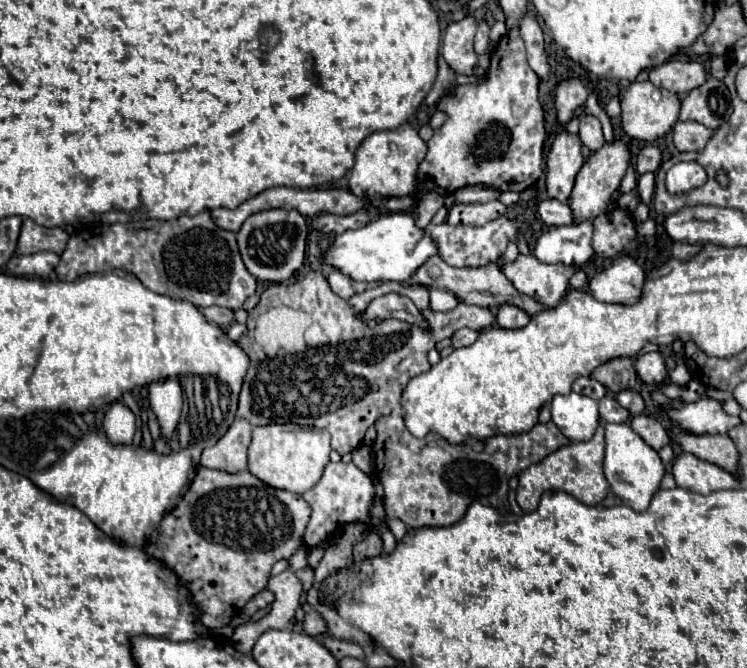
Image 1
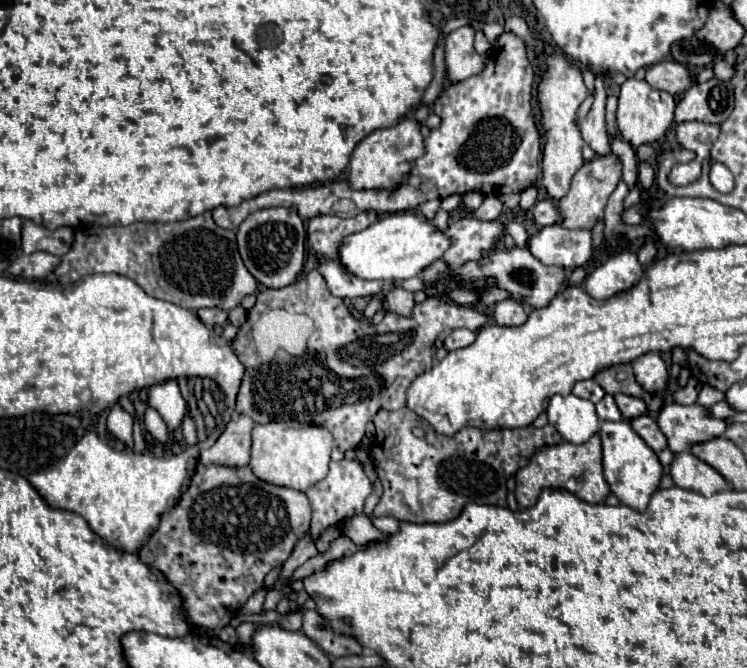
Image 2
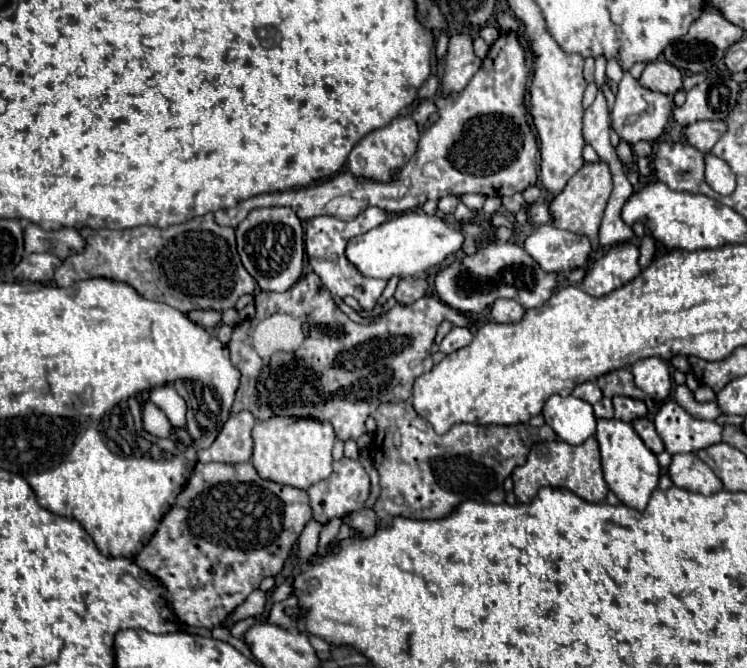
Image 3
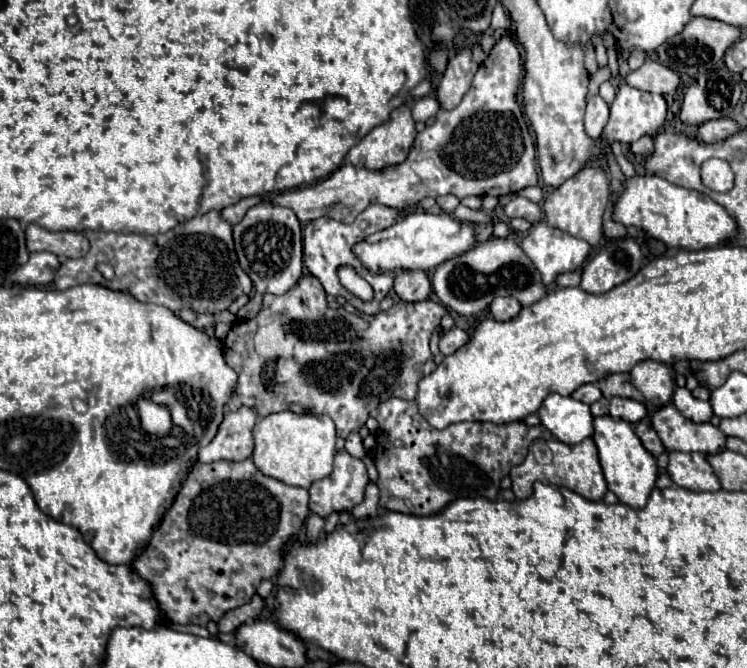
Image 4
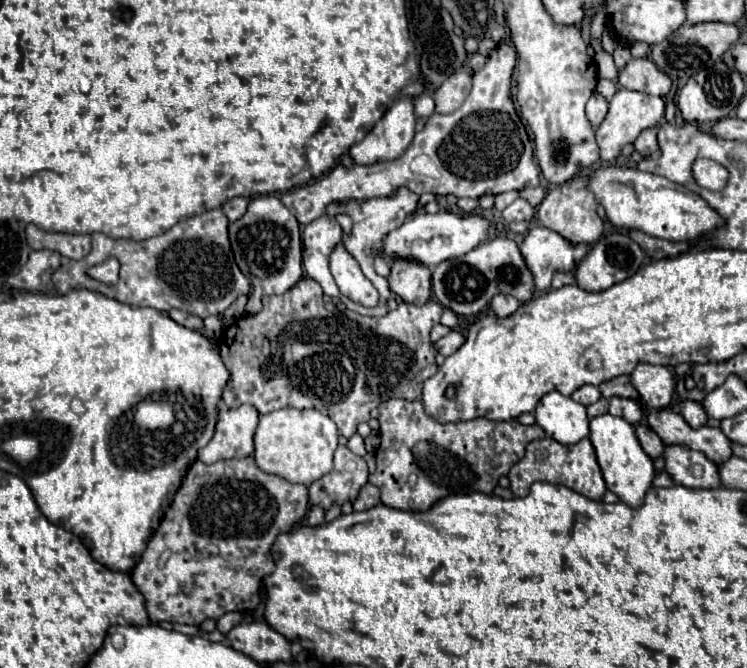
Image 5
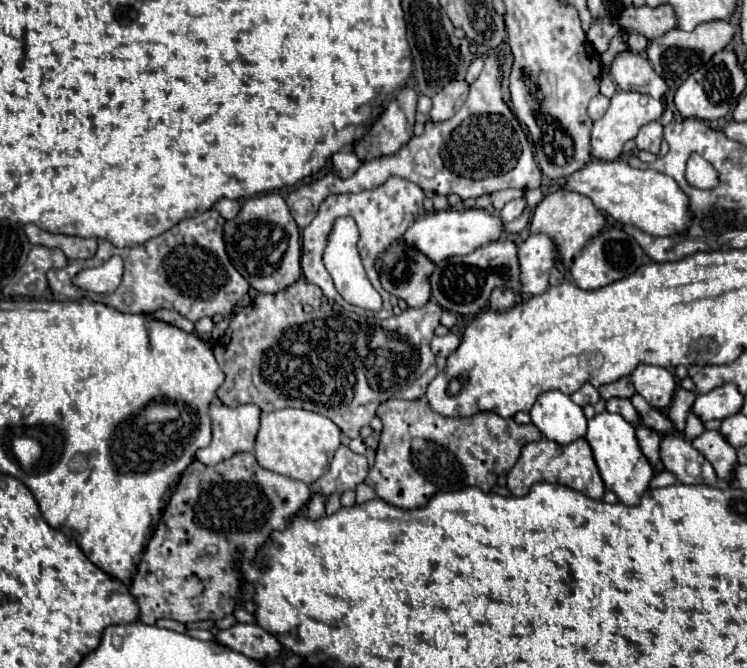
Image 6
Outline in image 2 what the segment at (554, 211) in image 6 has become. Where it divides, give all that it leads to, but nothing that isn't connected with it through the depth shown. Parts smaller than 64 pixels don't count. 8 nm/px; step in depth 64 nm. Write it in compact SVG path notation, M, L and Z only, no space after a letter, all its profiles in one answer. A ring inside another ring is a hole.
M610 154L610 156L596 156L590 162L584 162L584 166L576 172L576 176L572 178L570 190L566 196L562 196L558 200L558 210L562 214L562 226L570 228L570 230L592 230L594 224L598 220L602 220L604 216L604 208L606 208L606 200L608 196L614 192L616 184L622 178L622 164L618 160L618 156Z

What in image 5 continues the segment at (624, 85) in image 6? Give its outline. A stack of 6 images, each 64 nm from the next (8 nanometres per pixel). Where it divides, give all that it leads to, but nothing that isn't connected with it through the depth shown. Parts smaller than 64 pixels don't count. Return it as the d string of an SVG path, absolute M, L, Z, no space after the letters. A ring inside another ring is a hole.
M632 58L624 70L618 72L618 82L622 88L646 92L652 96L666 96L672 88L672 80L656 68L652 60L644 58Z

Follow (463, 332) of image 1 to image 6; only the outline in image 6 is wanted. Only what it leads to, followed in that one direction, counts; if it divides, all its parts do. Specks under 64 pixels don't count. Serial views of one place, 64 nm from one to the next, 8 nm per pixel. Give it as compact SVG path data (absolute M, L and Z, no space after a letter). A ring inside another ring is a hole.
M446 334L446 336L434 336L432 340L432 352L438 354L438 356L450 356L460 344L460 338L456 334Z

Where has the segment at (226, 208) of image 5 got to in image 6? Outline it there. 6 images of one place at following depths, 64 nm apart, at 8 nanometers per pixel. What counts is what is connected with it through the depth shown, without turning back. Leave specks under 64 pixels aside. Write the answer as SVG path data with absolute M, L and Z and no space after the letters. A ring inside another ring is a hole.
M218 200L212 206L224 220L232 220L240 212L240 202L238 200Z

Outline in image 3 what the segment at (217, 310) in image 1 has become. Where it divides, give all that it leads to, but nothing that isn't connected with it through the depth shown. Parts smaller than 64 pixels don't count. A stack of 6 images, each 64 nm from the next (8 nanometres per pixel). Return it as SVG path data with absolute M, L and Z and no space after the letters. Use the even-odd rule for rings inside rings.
M192 310L192 312L184 312L184 314L202 328L216 328L222 320L220 312L214 312L214 310Z

